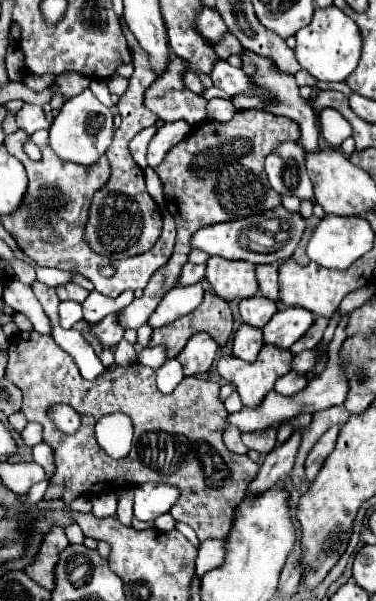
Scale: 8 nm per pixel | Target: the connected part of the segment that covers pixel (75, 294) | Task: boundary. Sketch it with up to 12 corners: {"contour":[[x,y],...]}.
{"contour":[[76,283],[56,287],[58,297],[70,301],[82,301],[82,295],[88,295]]}

